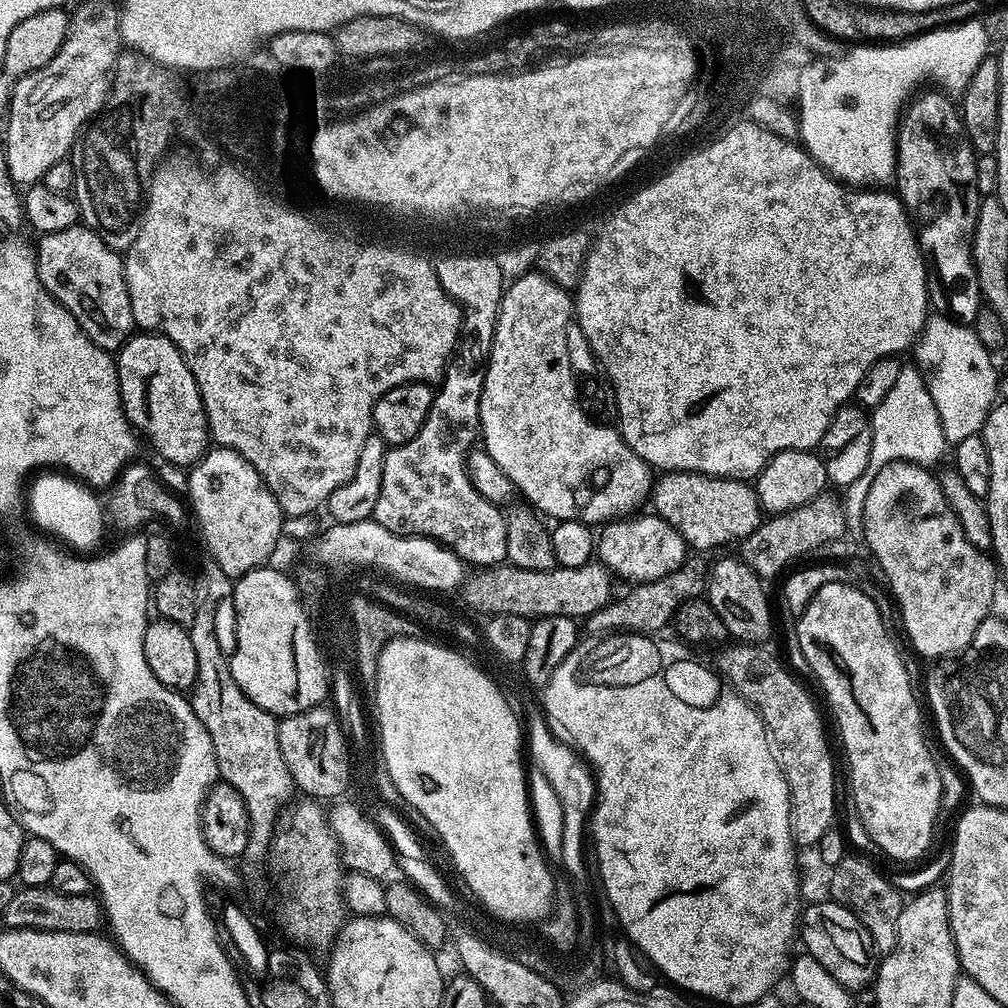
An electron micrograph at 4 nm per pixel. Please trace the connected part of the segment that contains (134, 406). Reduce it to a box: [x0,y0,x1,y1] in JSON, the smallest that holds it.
[114,334,210,466]

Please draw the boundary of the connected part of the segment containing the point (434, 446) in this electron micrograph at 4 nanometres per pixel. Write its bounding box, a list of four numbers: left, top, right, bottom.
[371,372,507,566]

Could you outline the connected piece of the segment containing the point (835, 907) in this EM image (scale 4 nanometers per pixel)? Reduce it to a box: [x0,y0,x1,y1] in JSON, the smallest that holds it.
[802,902,878,990]

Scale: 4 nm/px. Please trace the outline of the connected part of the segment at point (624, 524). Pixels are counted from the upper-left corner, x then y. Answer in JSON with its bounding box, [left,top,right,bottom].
[595,514,690,585]

